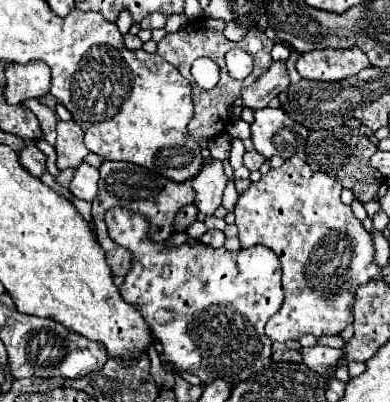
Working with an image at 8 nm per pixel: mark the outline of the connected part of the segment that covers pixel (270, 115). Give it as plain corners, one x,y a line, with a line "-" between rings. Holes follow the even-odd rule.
265,107
265,109
257,109
253,111
253,123
251,123
251,141
255,151
259,151
261,155
265,155
267,159
273,155
281,155
285,159
289,159
291,155
295,155
299,149
305,147
305,139
307,139
307,129
299,127
295,121
291,121
283,109
273,109
273,107
-
289,131
295,135
295,143
293,147
285,147
279,149
273,139
279,139
279,133

